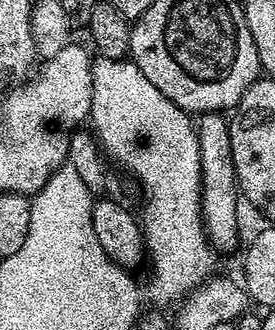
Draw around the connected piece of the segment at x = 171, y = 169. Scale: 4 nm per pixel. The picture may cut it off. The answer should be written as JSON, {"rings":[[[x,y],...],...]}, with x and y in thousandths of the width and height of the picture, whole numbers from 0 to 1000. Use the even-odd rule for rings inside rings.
{"rings":[[[364,170],[335,188],[327,376],[338,376],[331,385],[375,458],[389,470],[396,461],[444,506],[469,509],[524,579],[516,700],[535,785],[545,794],[553,785],[553,827],[538,836],[549,918],[567,927],[636,924],[775,833],[771,809],[785,800],[789,773],[775,742],[749,733],[742,667],[727,658],[735,491],[702,355],[618,309],[618,297],[604,297],[604,285],[589,285],[589,273],[575,273],[575,261],[560,261],[560,248],[545,248],[516,212],[502,212],[480,179],[404,182]]]}

